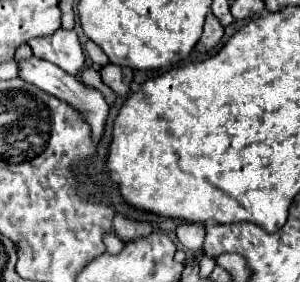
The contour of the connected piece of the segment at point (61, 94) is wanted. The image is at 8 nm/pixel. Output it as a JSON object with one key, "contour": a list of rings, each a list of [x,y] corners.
{"contour":[[[31,57],[31,59],[25,59],[25,61],[19,61],[19,67],[21,67],[21,79],[47,91],[49,95],[55,95],[63,101],[67,101],[69,105],[77,107],[81,113],[85,113],[89,125],[91,125],[91,135],[95,139],[99,139],[103,135],[103,129],[105,129],[105,121],[107,121],[107,111],[109,111],[109,105],[107,101],[103,99],[103,95],[97,91],[97,89],[91,89],[91,87],[85,87],[75,75],[69,75],[65,73],[59,65],[51,63],[51,61],[45,61],[45,59],[39,59],[39,57]]]}

